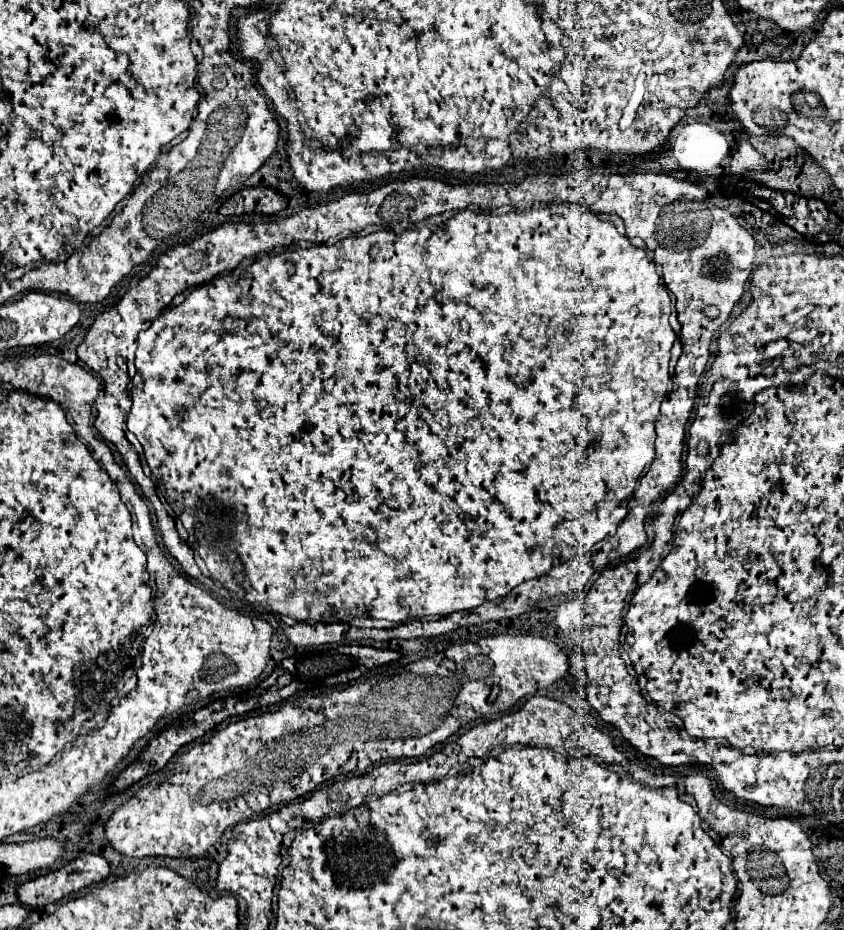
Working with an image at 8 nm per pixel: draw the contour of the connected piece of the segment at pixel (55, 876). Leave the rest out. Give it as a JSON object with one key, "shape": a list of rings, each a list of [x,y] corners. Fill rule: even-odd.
{"shape":[[[81,854],[63,868],[17,886],[17,898],[31,908],[43,908],[109,876],[109,862],[95,854]]]}

